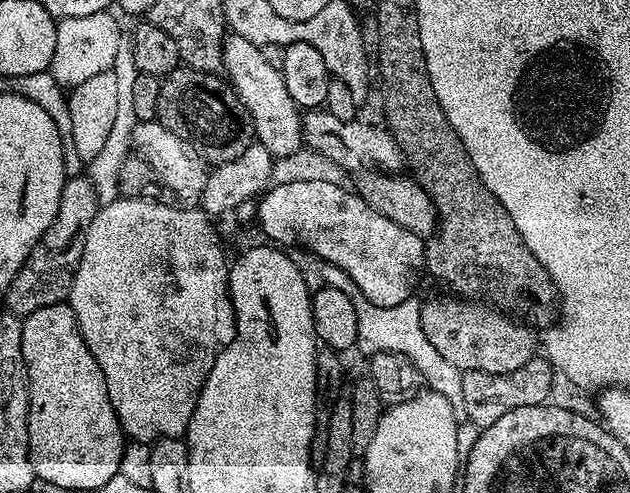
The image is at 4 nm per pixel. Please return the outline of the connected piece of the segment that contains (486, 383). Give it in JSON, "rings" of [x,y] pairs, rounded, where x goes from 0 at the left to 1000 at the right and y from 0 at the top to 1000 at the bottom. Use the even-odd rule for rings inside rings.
{"rings":[[[854,720],[811,757],[770,757],[741,748],[733,761],[737,826],[732,836],[738,852],[757,862],[760,872],[773,870],[787,858],[787,850],[794,850],[794,842],[806,842],[806,834],[819,834],[819,826],[868,819],[875,811],[873,787],[879,781],[879,765],[879,742]]]}

